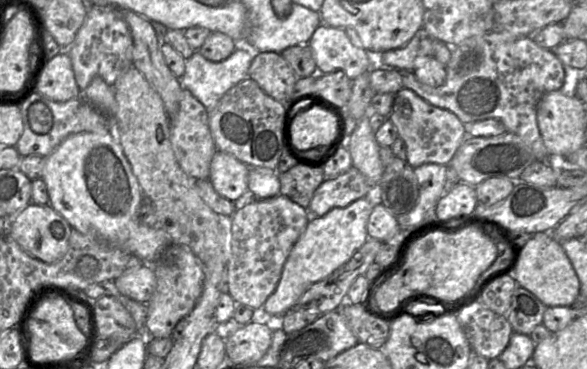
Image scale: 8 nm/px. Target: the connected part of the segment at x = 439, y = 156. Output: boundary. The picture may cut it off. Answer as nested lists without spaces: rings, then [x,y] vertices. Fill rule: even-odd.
[[[407,88],[395,94],[392,111],[387,118],[394,124],[398,137],[404,141],[406,161],[412,168],[428,163],[449,165],[466,137],[466,127],[455,114],[431,105]]]

